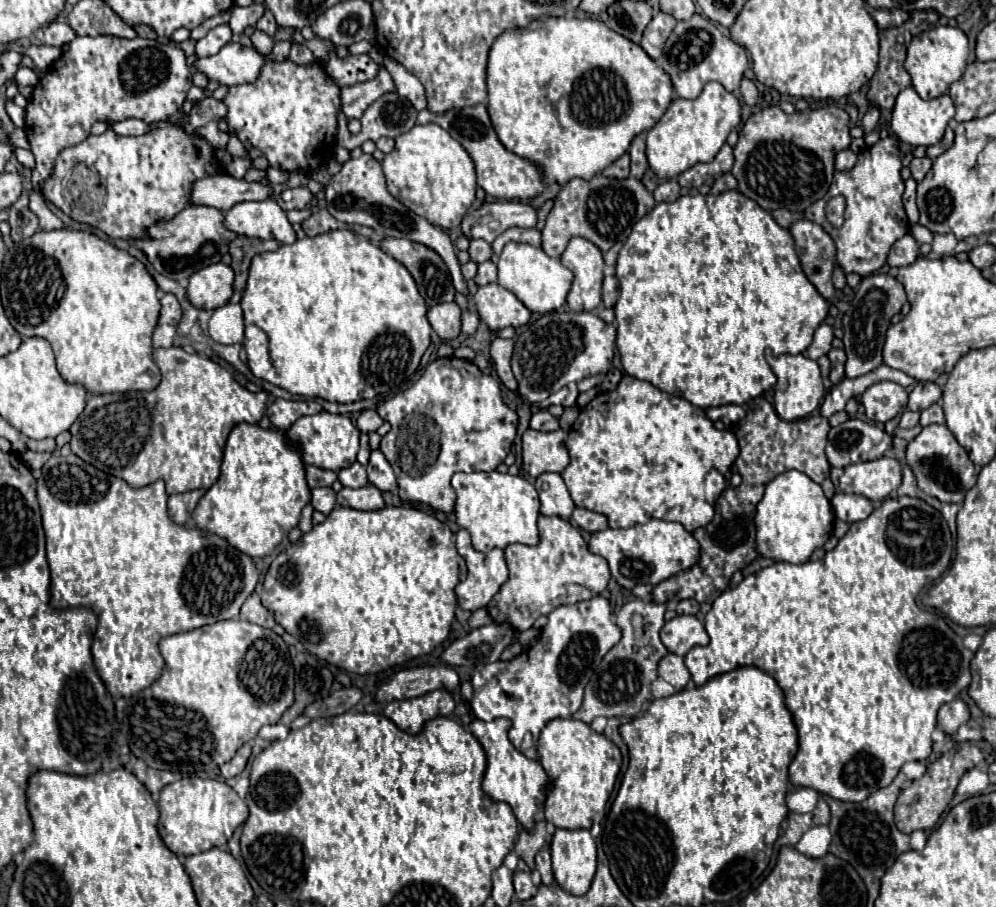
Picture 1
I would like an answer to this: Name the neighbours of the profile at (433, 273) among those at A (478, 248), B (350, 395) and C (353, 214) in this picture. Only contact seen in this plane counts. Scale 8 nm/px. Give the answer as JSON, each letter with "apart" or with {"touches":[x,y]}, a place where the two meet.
{"A":"apart","B":{"touches":[407,271]},"C":{"touches":[432,250]}}

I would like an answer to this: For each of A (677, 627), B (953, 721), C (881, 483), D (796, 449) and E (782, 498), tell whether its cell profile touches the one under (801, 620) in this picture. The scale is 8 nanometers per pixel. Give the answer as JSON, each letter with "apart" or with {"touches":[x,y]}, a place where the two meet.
{"A":{"touches":[701,645]},"B":{"touches":[940,707]},"C":{"touches":[883,500]},"D":{"touches":[720,593]},"E":{"touches":[789,562]}}

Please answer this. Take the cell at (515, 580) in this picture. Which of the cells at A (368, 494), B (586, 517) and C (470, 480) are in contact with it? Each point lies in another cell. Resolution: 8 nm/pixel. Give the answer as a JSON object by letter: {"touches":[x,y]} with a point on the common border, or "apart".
{"A":"apart","B":{"touches":[577,526]},"C":{"touches":[526,543]}}

